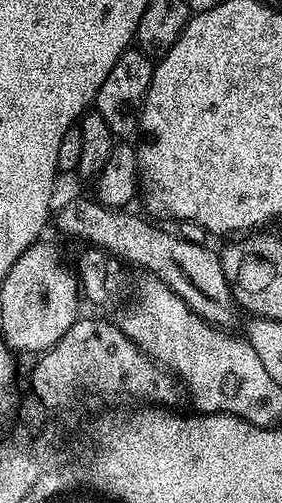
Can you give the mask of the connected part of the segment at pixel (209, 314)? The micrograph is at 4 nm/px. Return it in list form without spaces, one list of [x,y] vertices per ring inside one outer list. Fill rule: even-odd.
[[[96,199],[77,201],[74,205],[67,206],[58,217],[56,214],[55,225],[57,221],[58,227],[73,237],[89,237],[88,244],[90,246],[103,249],[122,262],[135,261],[137,264],[143,265],[150,274],[167,283],[167,287],[171,287],[171,291],[175,291],[175,295],[179,295],[185,300],[187,307],[198,313],[205,321],[211,322],[218,329],[236,330],[236,325],[242,324],[243,313],[233,297],[232,287],[229,285],[228,279],[225,278],[220,256],[216,252],[213,254],[209,247],[204,244],[196,245],[193,242],[187,242],[176,232],[168,233],[165,229],[156,229],[152,225],[152,223],[154,224],[152,220],[149,220],[150,222],[144,221],[143,218],[136,217],[133,213],[125,212],[129,211],[121,207],[103,205]]]

